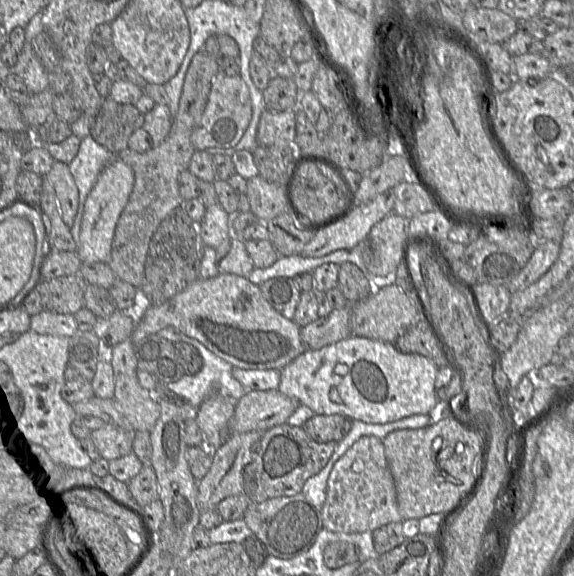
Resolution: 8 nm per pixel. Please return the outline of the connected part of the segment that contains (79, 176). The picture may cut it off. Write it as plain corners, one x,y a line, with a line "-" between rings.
88,135
85,138
81,139
78,153
69,164
71,175
73,176
73,179
79,192
79,204
77,213
75,215
73,225
70,227
70,233
73,237
73,240
76,243
76,248
79,242
80,227
84,212
84,203
87,198
87,195
96,183
100,172
110,161
112,161
112,159
114,159
114,156
116,156
116,154
113,154
105,147
95,142
93,138
90,135

